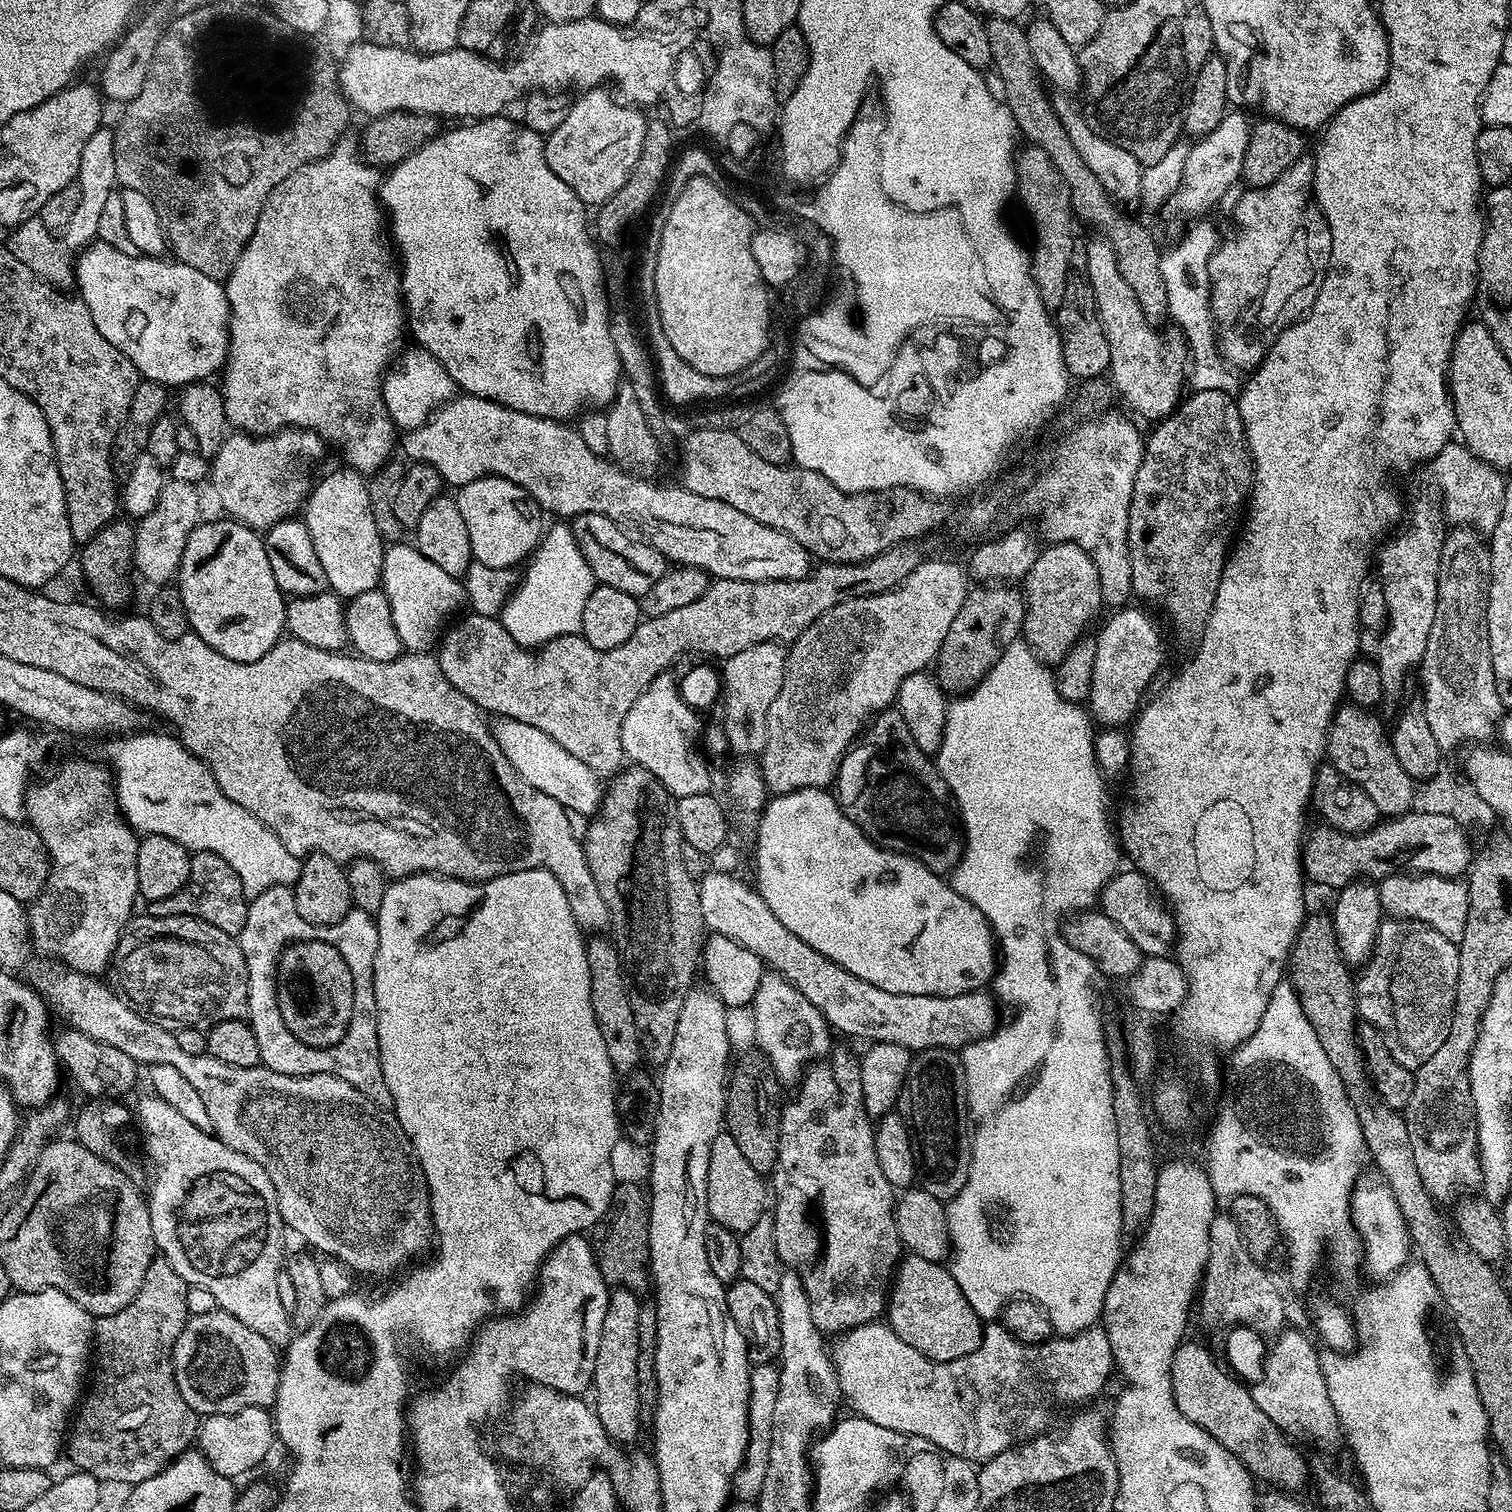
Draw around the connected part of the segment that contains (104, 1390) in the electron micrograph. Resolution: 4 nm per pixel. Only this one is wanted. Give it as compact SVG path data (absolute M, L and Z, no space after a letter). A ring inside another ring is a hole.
M157 1258L150 1262L150 1270L146 1270L146 1278L142 1278L142 1286L138 1290L138 1294L134 1294L134 1298L130 1303L122 1310L118 1310L118 1314L101 1316L95 1321L94 1363L90 1368L90 1383L87 1385L86 1395L75 1413L74 1423L71 1425L70 1435L66 1440L66 1456L72 1459L71 1467L73 1469L89 1472L95 1480L101 1482L109 1480L112 1484L135 1486L146 1482L146 1478L154 1478L154 1474L161 1472L166 1465L172 1463L173 1460L193 1447L194 1441L198 1436L198 1417L195 1412L190 1410L190 1406L186 1406L186 1398L182 1398L182 1394L176 1385L176 1374L172 1371L174 1342L178 1338L178 1334L182 1334L184 1323L186 1323L190 1315L188 1292L190 1293L189 1285L184 1283L183 1278L174 1270L174 1266L170 1266L168 1260Z

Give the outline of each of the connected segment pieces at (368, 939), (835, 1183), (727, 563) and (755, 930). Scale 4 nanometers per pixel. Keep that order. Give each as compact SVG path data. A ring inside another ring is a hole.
M279 884L273 888L267 888L262 894L251 897L246 923L240 931L238 943L247 968L248 1016L250 1020L256 1020L253 1043L259 1050L263 1067L287 1076L337 1076L350 1082L350 1086L354 1086L354 1090L358 1090L366 1098L370 1098L370 1102L374 1102L378 1107L385 1110L391 1109L392 1095L390 1094L390 1086L386 1086L386 1078L382 1074L378 1026L376 1025L374 958L378 950L378 930L373 913L353 907L352 911L346 914L346 918L342 918L337 924L308 923L302 918L302 914L298 914L295 891L287 884ZM310 940L326 942L331 948L338 949L344 965L350 966L350 981L353 984L353 1007L350 1010L350 1021L345 1032L341 1032L341 1039L332 1040L332 1044L318 1044L315 1048L310 1047L309 1044L303 1044L286 1026L277 1002L276 988L276 972L281 954L292 943Z
M833 1047L823 1060L808 1065L798 1081L800 1089L780 1113L780 1141L776 1167L770 1173L770 1188L780 1200L796 1196L796 1160L813 1160L812 1184L804 1180L800 1192L812 1200L820 1200L820 1216L824 1219L824 1241L820 1253L809 1268L799 1269L810 1302L810 1318L821 1334L843 1334L863 1324L879 1321L889 1301L890 1281L902 1259L900 1235L894 1215L894 1190L878 1167L874 1154L874 1120L862 1102L860 1061L844 1048Z
M460 394L449 400L448 403L440 405L440 407L428 417L427 424L423 424L420 428L411 429L405 436L408 436L404 440L404 452L409 456L407 459L412 462L434 466L434 470L438 470L441 481L443 481L445 485L453 484L453 489L462 489L470 482L474 482L483 476L501 476L510 482L514 482L518 486L522 486L522 490L529 492L545 513L557 512L557 514L560 515L557 517L575 518L579 516L581 512L593 512L594 514L609 516L611 520L615 520L616 523L621 526L633 524L633 526L637 528L635 531L639 533L647 543L654 545L655 548L669 560L669 562L676 566L701 568L703 572L708 573L709 577L719 578L721 580L797 580L798 578L807 576L810 571L810 563L808 564L808 560L810 561L809 552L805 550L797 540L790 538L790 534L786 534L782 530L774 530L770 526L758 522L758 518L750 518L750 514L742 514L742 510L734 510L734 506L730 506L726 502L718 502L717 500L711 500L710 498L702 498L698 494L688 492L682 486L675 486L676 488L659 488L658 485L651 484L651 482L648 481L651 479L641 478L639 475L626 472L619 464L613 462L611 459L603 456L596 456L583 442L577 429L569 426L567 423L558 420L547 420L541 416L531 416L530 414L519 412L518 410L510 410L506 406L496 404L492 400L487 400L481 396Z
M713 871L699 877L700 909L705 929L709 933L725 936L746 946L746 950L750 950L758 959L763 960L771 971L778 972L784 979L791 981L806 1000L822 1013L835 1031L838 1029L850 1036L866 1038L868 1042L883 1044L894 1042L896 1045L906 1046L913 1052L934 1048L960 1050L974 1041L991 1036L996 1031L1000 1022L996 1010L997 1001L987 991L967 992L954 996L890 994L889 991L851 975L844 967L838 966L806 945L806 942L802 942L802 938L790 934L790 930L786 930L786 926L782 926L782 922L774 918L770 906L766 906L766 902L755 887L751 883L743 884L738 877L736 874Z

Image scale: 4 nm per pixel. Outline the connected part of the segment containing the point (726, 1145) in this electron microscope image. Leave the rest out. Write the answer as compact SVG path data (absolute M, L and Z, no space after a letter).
M721 1130L714 1138L714 1146L710 1146L710 1166L708 1167L708 1214L715 1223L722 1225L726 1230L742 1234L758 1222L758 1218L765 1215L764 1208L764 1188L766 1192L765 1177L754 1166L750 1166L750 1161L742 1155L742 1150L738 1142L734 1142L732 1135L727 1130Z

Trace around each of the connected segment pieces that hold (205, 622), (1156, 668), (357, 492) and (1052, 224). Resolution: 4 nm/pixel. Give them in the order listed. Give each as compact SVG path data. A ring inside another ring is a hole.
M208 520L197 524L186 538L186 550L182 550L182 562L178 573L180 597L186 606L188 627L206 646L218 650L234 662L258 662L285 635L285 593L274 582L274 570L270 570L270 558L266 558L266 546L261 533L247 528L239 520Z
M1132 607L1113 611L1104 629L1095 633L1094 682L1086 704L1091 719L1100 726L1124 726L1120 724L1127 725L1137 715L1150 682L1161 671L1160 663L1164 660L1159 626L1142 609Z
M339 467L329 476L324 476L321 480L319 477L315 481L302 509L302 519L310 530L310 538L314 538L314 550L318 554L318 562L322 562L322 570L326 570L328 588L341 598L351 598L358 594L366 594L366 590L374 590L381 583L386 541L375 525L371 494L368 492L365 477L355 468Z
M1024 146L1015 157L1016 191L1015 199L1020 199L1024 207L1024 216L1032 223L1032 244L1030 243L1031 276L1038 286L1043 305L1051 313L1055 313L1062 304L1062 295L1070 279L1072 251L1076 248L1076 240L1072 237L1072 199L1070 186L1066 186L1066 178L1058 174L1054 162L1046 154L1046 150Z

